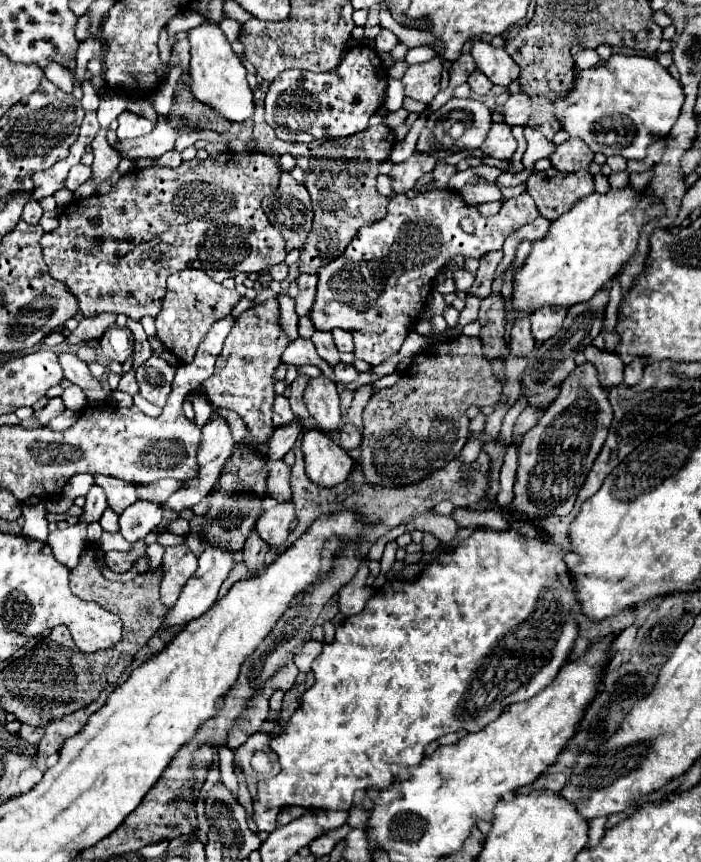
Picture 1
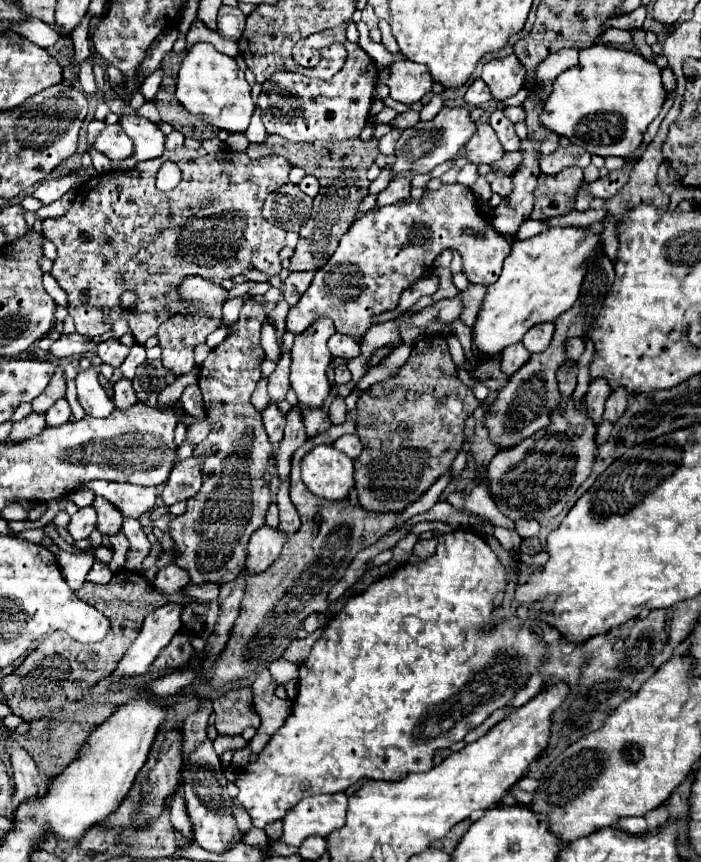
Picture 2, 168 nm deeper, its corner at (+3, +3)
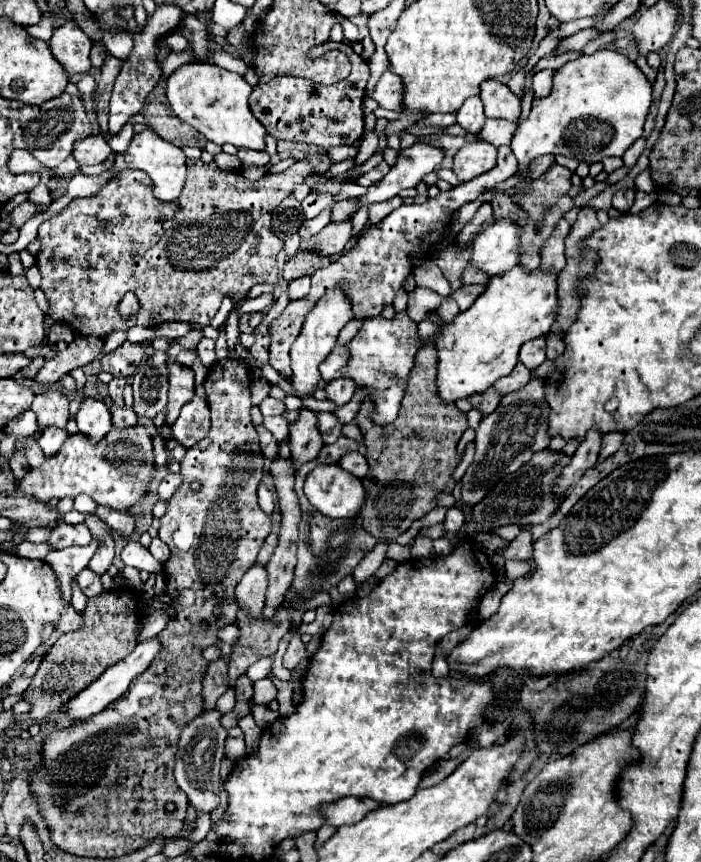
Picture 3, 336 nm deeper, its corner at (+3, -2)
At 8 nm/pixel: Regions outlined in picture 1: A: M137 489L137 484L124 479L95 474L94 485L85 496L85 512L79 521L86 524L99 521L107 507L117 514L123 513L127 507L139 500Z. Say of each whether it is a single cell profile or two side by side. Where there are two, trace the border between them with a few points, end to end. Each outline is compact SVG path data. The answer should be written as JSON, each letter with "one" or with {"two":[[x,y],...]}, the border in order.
{"A":{"two":[[94,484],[98,484],[104,491],[108,506]]}}

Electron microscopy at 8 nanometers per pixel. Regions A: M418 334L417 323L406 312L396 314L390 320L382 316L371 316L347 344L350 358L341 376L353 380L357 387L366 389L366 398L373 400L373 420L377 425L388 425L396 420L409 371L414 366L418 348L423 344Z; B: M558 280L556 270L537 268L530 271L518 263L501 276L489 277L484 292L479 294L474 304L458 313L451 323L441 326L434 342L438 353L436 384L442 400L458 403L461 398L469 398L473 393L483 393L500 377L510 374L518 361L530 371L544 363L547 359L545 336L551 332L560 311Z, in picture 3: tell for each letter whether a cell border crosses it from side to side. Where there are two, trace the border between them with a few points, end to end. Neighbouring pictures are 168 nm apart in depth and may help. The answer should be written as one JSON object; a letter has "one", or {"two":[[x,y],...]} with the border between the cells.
{"A":"one","B":{"two":[[544,336],[535,336],[527,340],[519,349],[519,360]]}}

